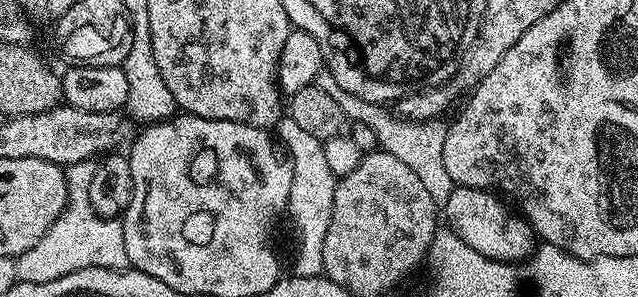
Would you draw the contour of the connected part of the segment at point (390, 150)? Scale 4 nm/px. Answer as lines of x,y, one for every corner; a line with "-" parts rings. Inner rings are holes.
325,67
318,72
316,83
320,87
320,91
328,91
328,95
332,95
332,99
336,99
336,103
340,103
343,118
349,119
351,122
368,123
368,127
372,127
378,140
378,149
387,152
388,155
396,156
413,174
421,176
421,185
425,186
425,190
432,195
436,205
445,206
456,186
454,180
448,175
448,171
444,171
444,143
442,142
444,133
441,128
437,129
439,127
437,124
405,121
403,117
398,116
387,106
386,110
385,104
365,101
352,95
352,91
344,91
344,87
340,87
340,83
336,83
334,76

